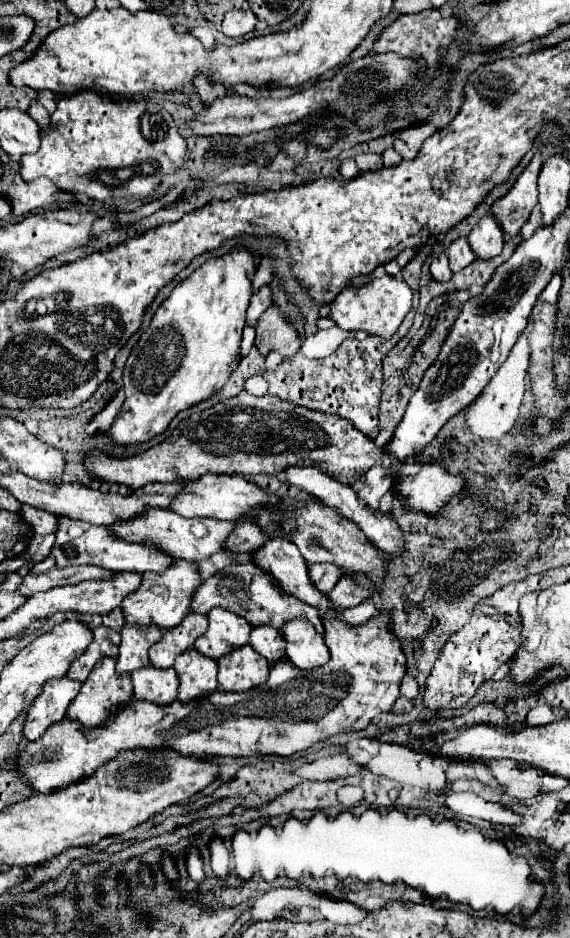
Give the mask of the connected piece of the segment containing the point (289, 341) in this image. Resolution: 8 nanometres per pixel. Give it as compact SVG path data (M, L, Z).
M270 307L256 325L254 345L262 357L266 357L270 351L276 351L282 359L292 359L300 349L300 339L282 311L278 307Z

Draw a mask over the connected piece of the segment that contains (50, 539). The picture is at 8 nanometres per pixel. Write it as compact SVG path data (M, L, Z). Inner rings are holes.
M34 535L32 539L30 539L30 547L26 549L26 555L30 557L30 561L34 561L34 563L40 563L40 561L44 561L48 555L50 555L50 547L54 545L54 535Z

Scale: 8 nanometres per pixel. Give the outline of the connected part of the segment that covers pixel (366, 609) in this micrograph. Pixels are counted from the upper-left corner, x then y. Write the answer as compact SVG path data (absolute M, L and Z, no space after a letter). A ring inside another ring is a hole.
M368 599L366 603L360 603L358 609L342 609L338 607L338 611L342 613L342 621L346 621L348 625L362 625L366 623L370 617L376 615L376 603L374 599Z

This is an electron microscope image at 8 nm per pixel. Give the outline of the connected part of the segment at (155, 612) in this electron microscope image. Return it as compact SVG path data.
M174 559L174 567L168 567L162 573L146 571L142 575L142 583L140 583L138 591L130 593L120 605L126 615L126 623L140 623L146 627L156 625L160 629L176 627L188 615L192 593L200 583L202 583L202 579L198 575L196 565L186 559Z

